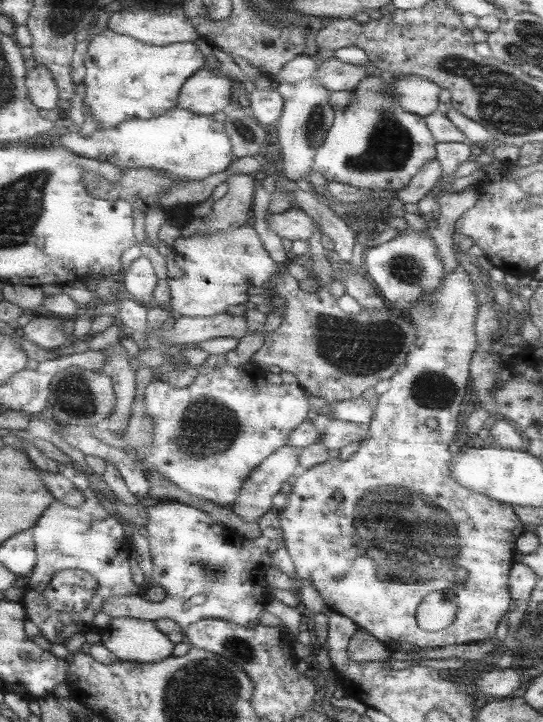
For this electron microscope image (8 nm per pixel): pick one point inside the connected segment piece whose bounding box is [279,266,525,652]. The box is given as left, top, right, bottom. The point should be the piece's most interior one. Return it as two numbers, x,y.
401,508

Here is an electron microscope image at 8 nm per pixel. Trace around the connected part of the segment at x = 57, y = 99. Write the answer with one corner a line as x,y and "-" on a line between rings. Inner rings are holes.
37,64
27,78
27,86
29,86
29,94
31,100
35,102
35,106
43,108
43,110
59,110
61,108
61,88
51,72
51,68

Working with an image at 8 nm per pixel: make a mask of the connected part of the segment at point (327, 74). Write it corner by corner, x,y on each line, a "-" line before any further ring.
337,56
319,64
317,76
321,78
323,86
327,86
331,92
353,92
359,88
363,80
371,76
371,66
355,66
339,60

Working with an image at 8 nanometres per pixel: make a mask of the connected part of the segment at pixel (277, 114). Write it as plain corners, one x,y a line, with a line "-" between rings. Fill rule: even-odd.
253,90
251,92
251,106
253,106
253,118
261,126
269,126
279,122
283,110
285,110
285,98
279,94
279,90

